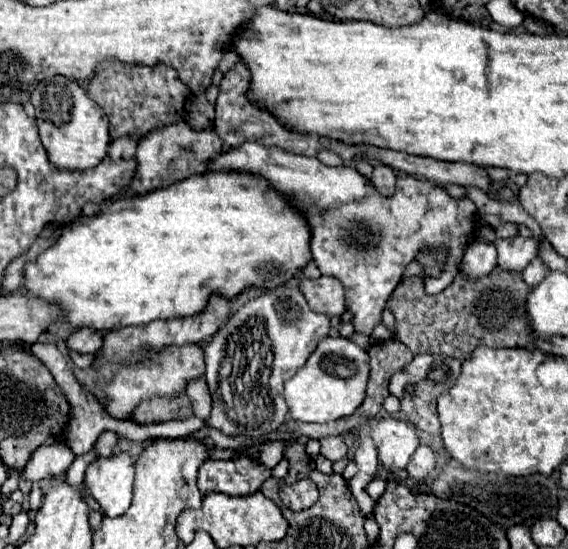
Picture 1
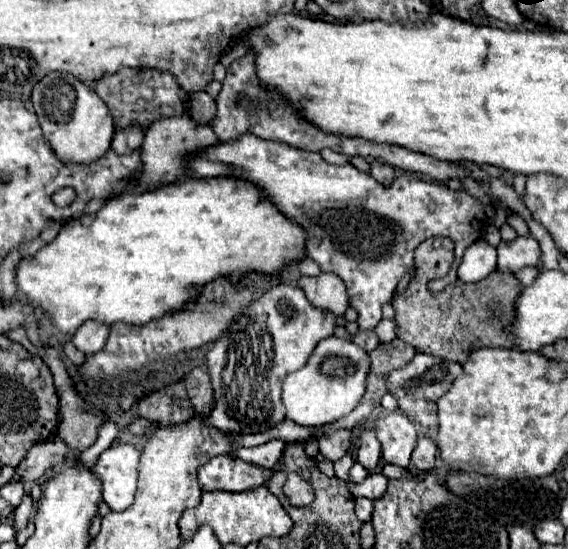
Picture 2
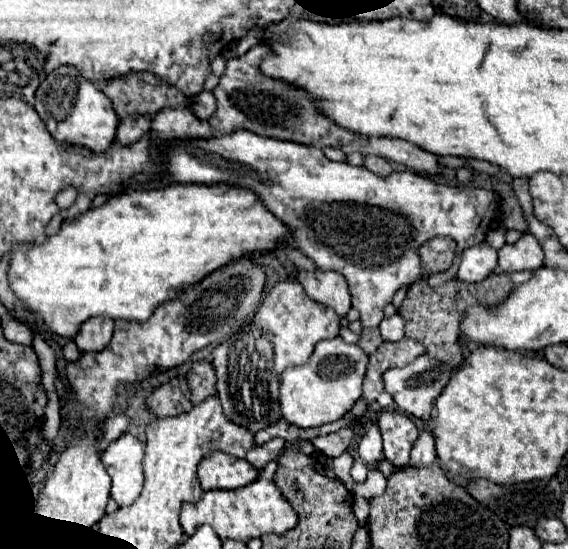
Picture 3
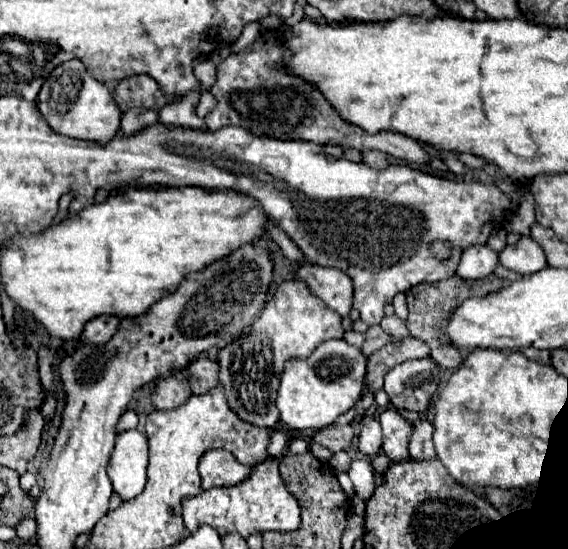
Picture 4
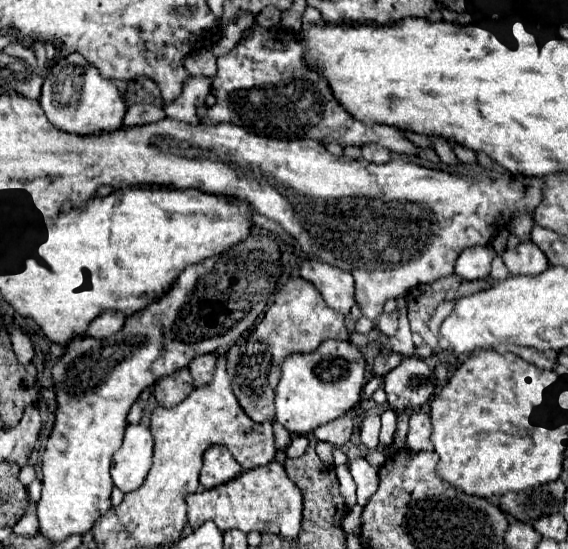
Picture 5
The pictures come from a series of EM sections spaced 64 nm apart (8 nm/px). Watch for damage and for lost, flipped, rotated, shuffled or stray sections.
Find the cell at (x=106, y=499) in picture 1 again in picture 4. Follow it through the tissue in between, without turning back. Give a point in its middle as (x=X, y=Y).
(x=127, y=467)

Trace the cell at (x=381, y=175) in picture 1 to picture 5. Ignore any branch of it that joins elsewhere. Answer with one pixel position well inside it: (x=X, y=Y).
(x=374, y=154)

